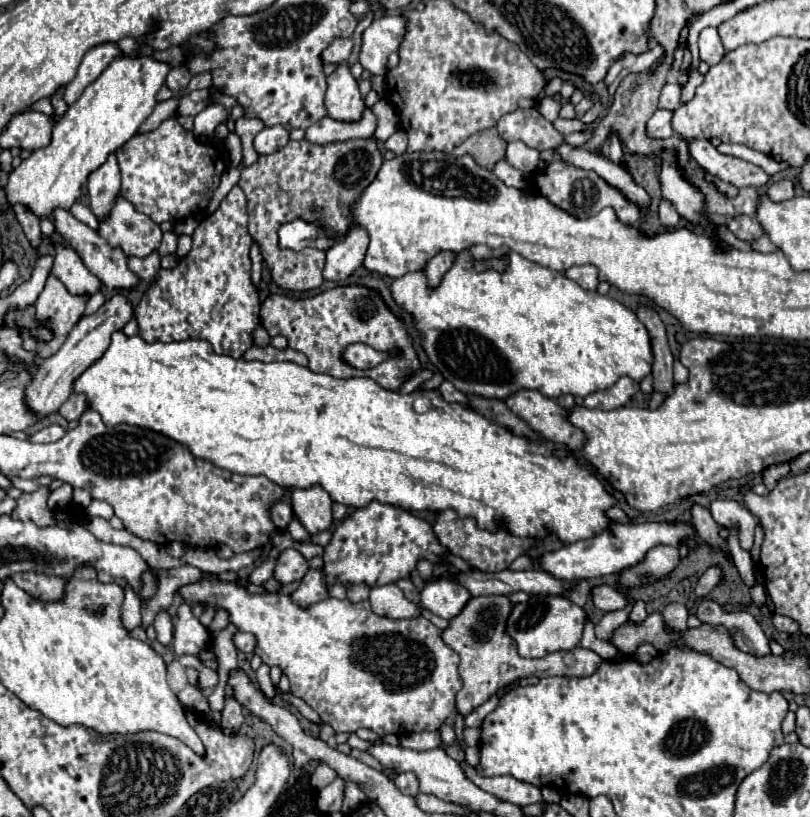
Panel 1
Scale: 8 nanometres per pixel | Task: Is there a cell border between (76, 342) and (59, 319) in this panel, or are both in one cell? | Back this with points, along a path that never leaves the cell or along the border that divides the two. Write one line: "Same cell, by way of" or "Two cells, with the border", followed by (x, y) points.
Two cells, with the border (38, 360), (50, 358), (50, 356), (56, 354), (70, 335), (72, 328), (84, 315)

